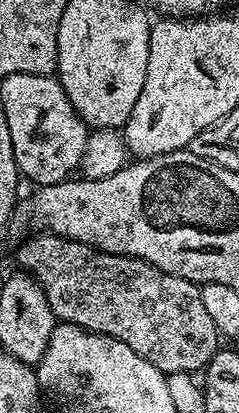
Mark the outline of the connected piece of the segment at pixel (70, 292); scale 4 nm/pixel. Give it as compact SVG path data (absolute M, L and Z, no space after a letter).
M36 232L21 242L24 243L16 250L16 262L20 265L17 267L36 279L60 322L69 322L83 330L105 334L122 340L122 344L130 344L142 360L150 360L150 364L166 376L203 371L217 350L221 349L222 335L214 320L210 320L206 304L202 304L201 287L197 283L182 280L182 276L170 276L170 272L162 272L162 268L146 264L146 260L111 254L57 234Z

